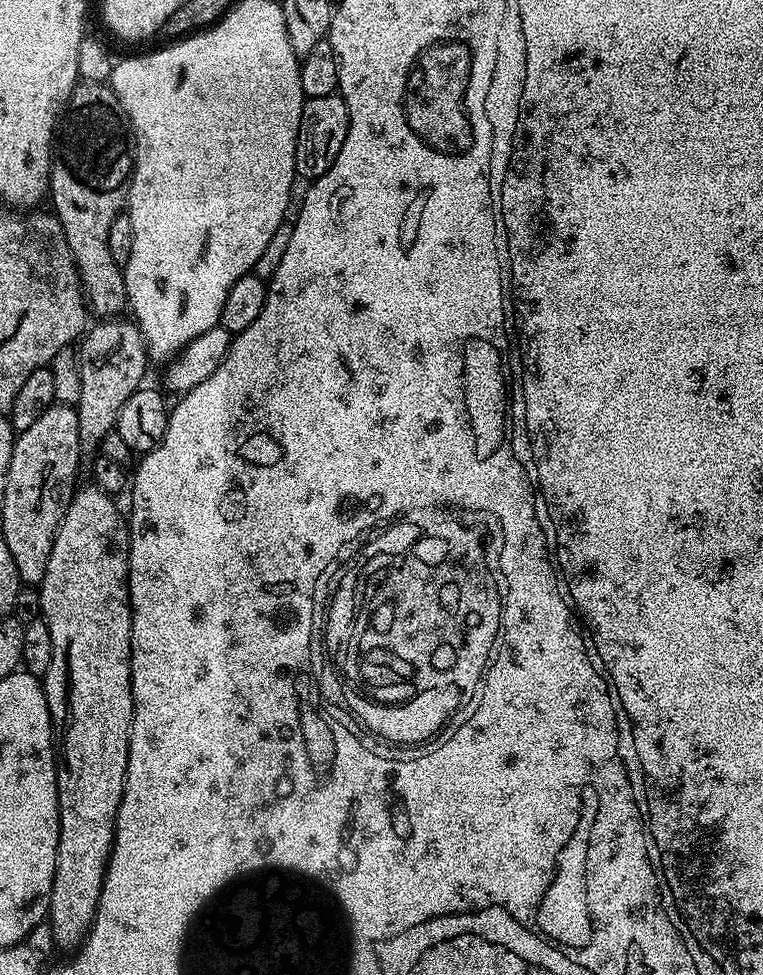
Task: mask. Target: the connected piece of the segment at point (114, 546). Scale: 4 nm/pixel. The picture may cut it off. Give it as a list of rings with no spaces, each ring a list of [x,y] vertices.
[[[89,486],[81,487],[73,495],[67,510],[60,523],[60,529],[56,531],[54,546],[50,550],[50,562],[46,562],[46,574],[38,586],[40,593],[40,615],[50,630],[50,642],[54,642],[54,655],[50,657],[50,670],[42,677],[44,693],[48,709],[52,715],[55,729],[54,736],[58,741],[58,759],[56,762],[56,785],[58,786],[58,810],[60,811],[60,833],[58,834],[58,854],[56,855],[56,869],[54,870],[54,882],[52,893],[48,903],[47,919],[50,921],[52,938],[57,945],[60,944],[67,950],[72,950],[83,941],[92,927],[92,920],[98,910],[98,898],[102,894],[104,875],[108,869],[108,855],[112,852],[112,846],[116,838],[116,815],[122,802],[124,783],[128,773],[128,747],[130,746],[130,734],[132,733],[132,606],[128,603],[128,530],[129,521],[120,513],[120,508],[115,504],[109,493],[101,488]]]

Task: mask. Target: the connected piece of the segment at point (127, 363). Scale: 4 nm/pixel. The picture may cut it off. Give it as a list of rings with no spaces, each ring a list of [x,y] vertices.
[[[101,319],[83,333],[78,344],[82,398],[74,407],[78,414],[80,451],[84,454],[95,453],[99,449],[102,438],[115,429],[126,398],[130,398],[130,394],[137,392],[145,383],[144,371],[150,365],[148,345],[140,327],[131,319],[124,319]]]

